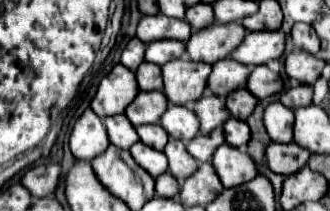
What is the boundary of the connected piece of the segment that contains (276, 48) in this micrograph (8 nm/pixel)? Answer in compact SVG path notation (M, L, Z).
M275 30L275 32L247 32L243 44L233 50L231 58L247 64L247 66L259 66L269 60L281 58L285 50L285 32Z

